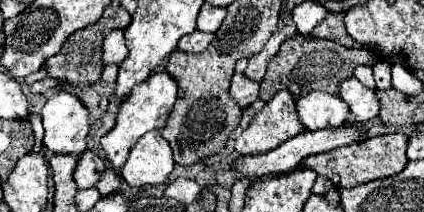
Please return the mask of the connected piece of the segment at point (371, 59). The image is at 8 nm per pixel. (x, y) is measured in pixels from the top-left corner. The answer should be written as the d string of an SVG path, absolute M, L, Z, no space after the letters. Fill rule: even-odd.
M296 33L292 39L286 39L280 51L268 63L268 71L264 81L260 83L260 101L270 101L280 89L290 91L294 97L312 93L312 91L326 91L336 93L338 85L344 79L352 77L354 67L358 65L374 65L378 59L368 49L346 49L344 45L328 39L316 39L310 35Z

